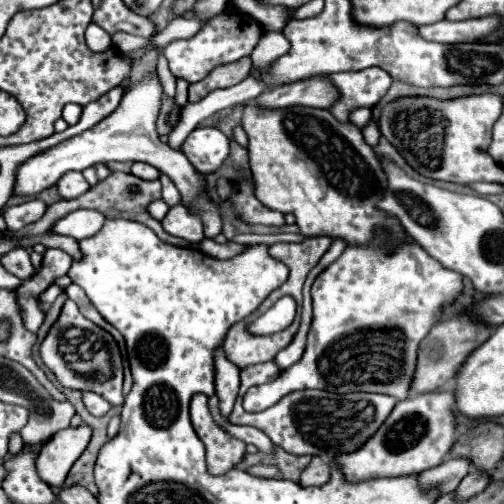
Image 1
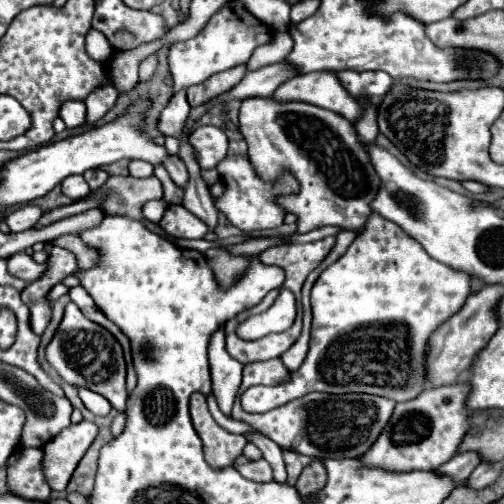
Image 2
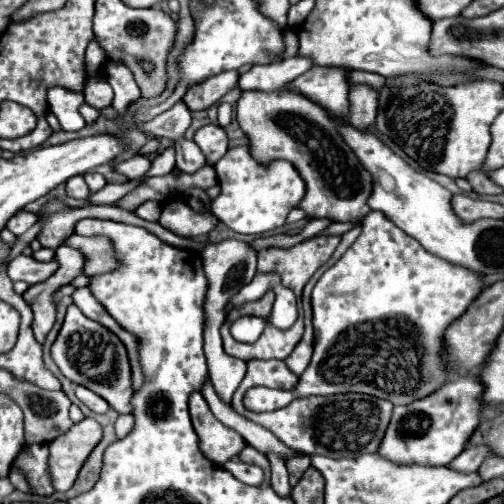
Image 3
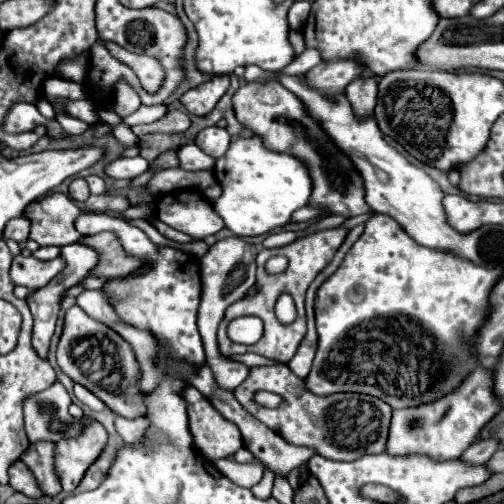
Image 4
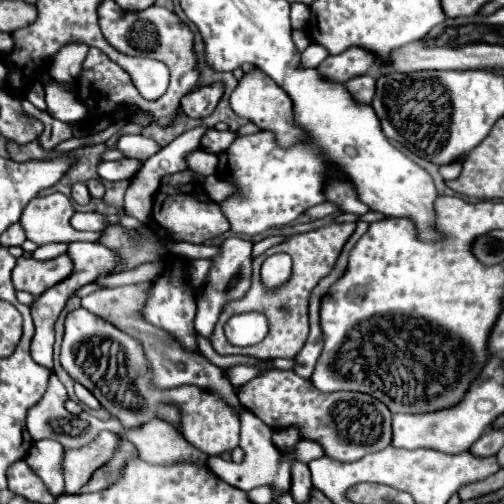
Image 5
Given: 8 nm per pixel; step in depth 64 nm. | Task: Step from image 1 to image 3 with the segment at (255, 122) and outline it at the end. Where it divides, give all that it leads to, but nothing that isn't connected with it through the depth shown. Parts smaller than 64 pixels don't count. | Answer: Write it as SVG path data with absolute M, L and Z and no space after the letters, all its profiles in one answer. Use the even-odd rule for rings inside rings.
M288 88L274 92L242 92L236 104L236 120L250 140L256 160L268 162L276 158L290 160L306 182L306 196L300 208L308 218L330 218L334 222L360 222L368 212L368 196L372 178L336 132L336 122L306 96Z

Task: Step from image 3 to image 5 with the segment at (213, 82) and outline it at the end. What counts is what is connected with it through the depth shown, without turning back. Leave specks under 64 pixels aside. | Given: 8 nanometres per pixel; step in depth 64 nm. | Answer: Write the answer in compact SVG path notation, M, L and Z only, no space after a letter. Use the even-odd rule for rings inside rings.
M222 84L202 86L196 92L190 92L182 100L182 110L190 118L206 118L214 112L218 100L222 98Z

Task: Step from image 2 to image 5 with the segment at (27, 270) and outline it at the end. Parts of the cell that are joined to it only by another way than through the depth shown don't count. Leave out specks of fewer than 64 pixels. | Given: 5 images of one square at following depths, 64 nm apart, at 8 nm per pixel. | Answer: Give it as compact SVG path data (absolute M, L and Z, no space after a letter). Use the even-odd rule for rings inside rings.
M62 254L46 262L34 258L18 258L16 268L12 272L14 288L24 292L34 292L34 296L40 296L42 292L58 284L62 280L60 276L70 276L72 268L74 264L68 254Z

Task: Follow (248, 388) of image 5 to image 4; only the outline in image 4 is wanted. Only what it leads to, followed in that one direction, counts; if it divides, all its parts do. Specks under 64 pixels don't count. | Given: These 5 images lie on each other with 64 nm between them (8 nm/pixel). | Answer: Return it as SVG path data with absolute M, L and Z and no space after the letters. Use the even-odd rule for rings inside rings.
M286 364L276 366L260 366L252 368L250 376L234 390L238 402L260 422L264 422L270 430L278 432L290 444L302 444L314 448L320 456L330 460L358 460L364 454L380 454L386 450L388 428L392 408L368 394L330 394L316 396L306 390L304 380L300 380ZM266 390L284 398L284 402L276 408L264 408L254 402L254 394Z

